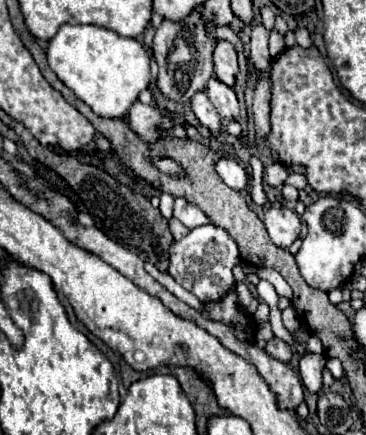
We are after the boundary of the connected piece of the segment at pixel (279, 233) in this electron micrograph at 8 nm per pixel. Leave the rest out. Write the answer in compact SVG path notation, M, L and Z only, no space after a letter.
M270 208L264 214L264 226L278 248L290 248L300 234L300 218L288 208Z

